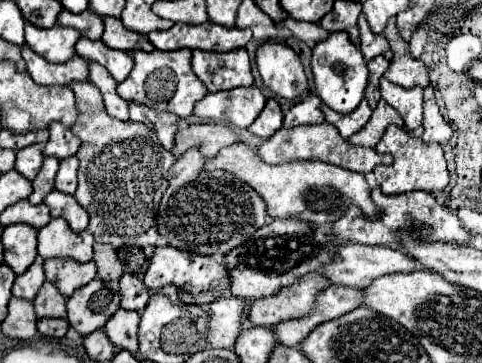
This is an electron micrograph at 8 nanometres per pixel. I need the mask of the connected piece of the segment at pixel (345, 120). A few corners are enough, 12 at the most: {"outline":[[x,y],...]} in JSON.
{"outline":[[366,100],[350,114],[340,114],[324,104],[326,122],[334,124],[342,138],[350,138],[370,120]]}

